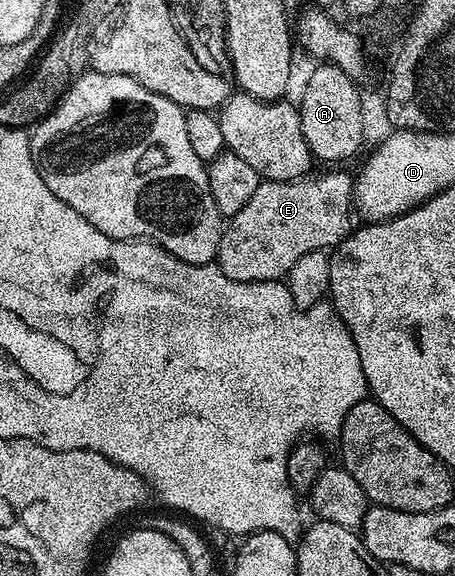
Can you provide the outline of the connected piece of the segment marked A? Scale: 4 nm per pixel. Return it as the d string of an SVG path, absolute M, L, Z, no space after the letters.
M319 63L305 86L298 107L301 130L313 157L338 162L352 157L364 142L364 108L357 81L336 64Z

